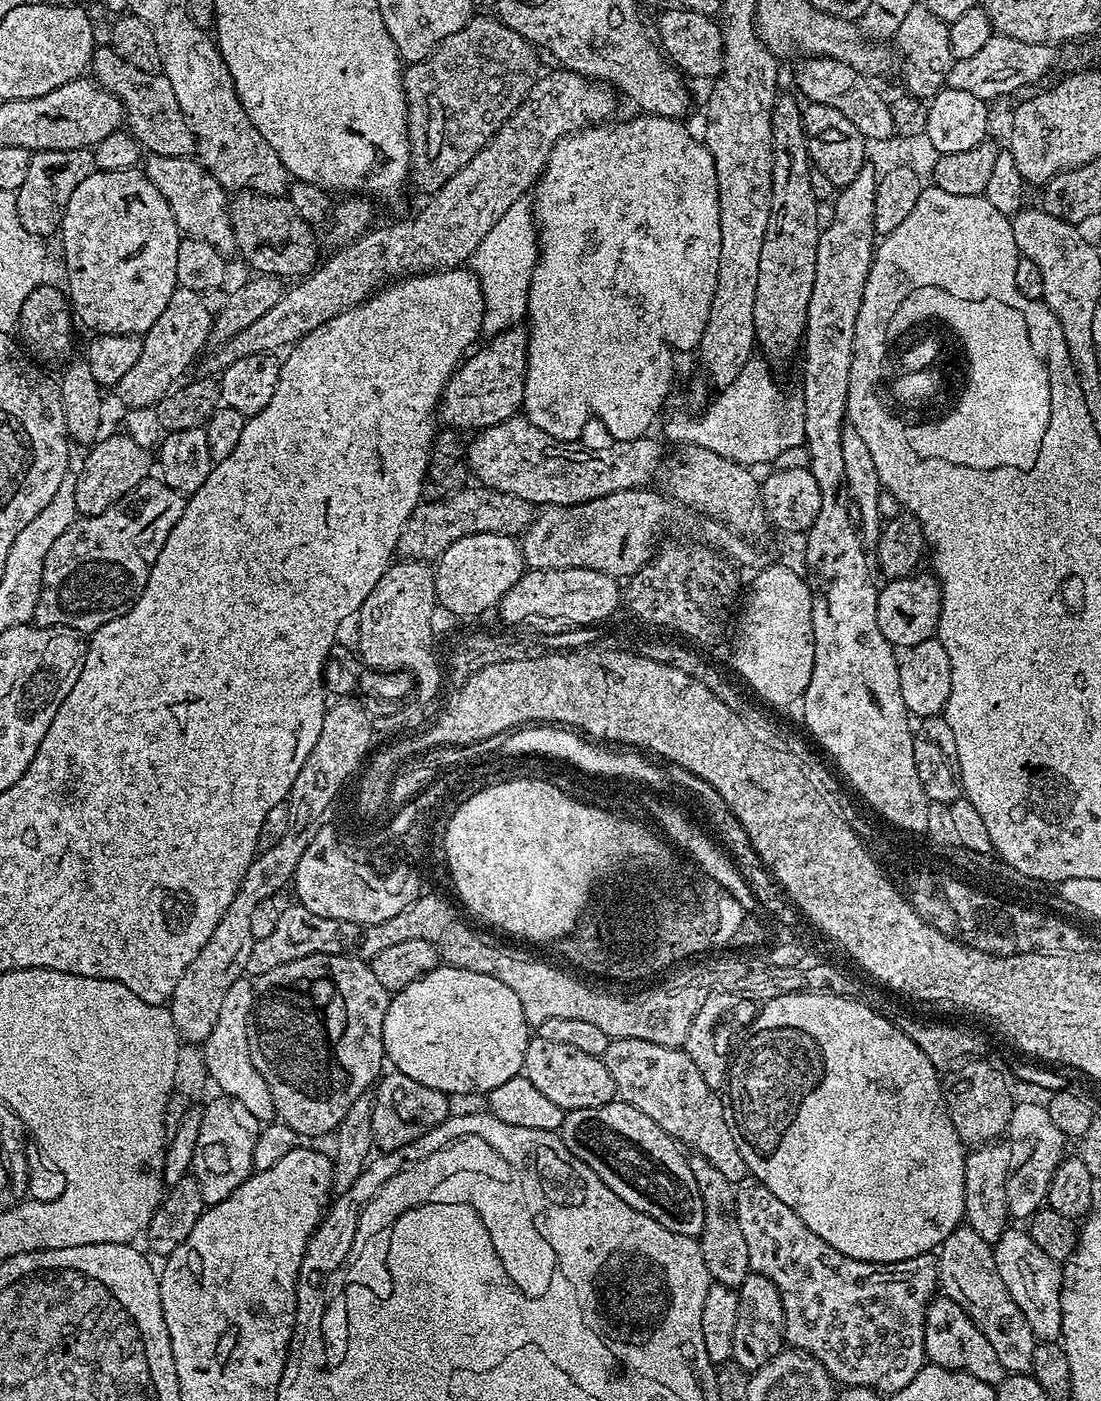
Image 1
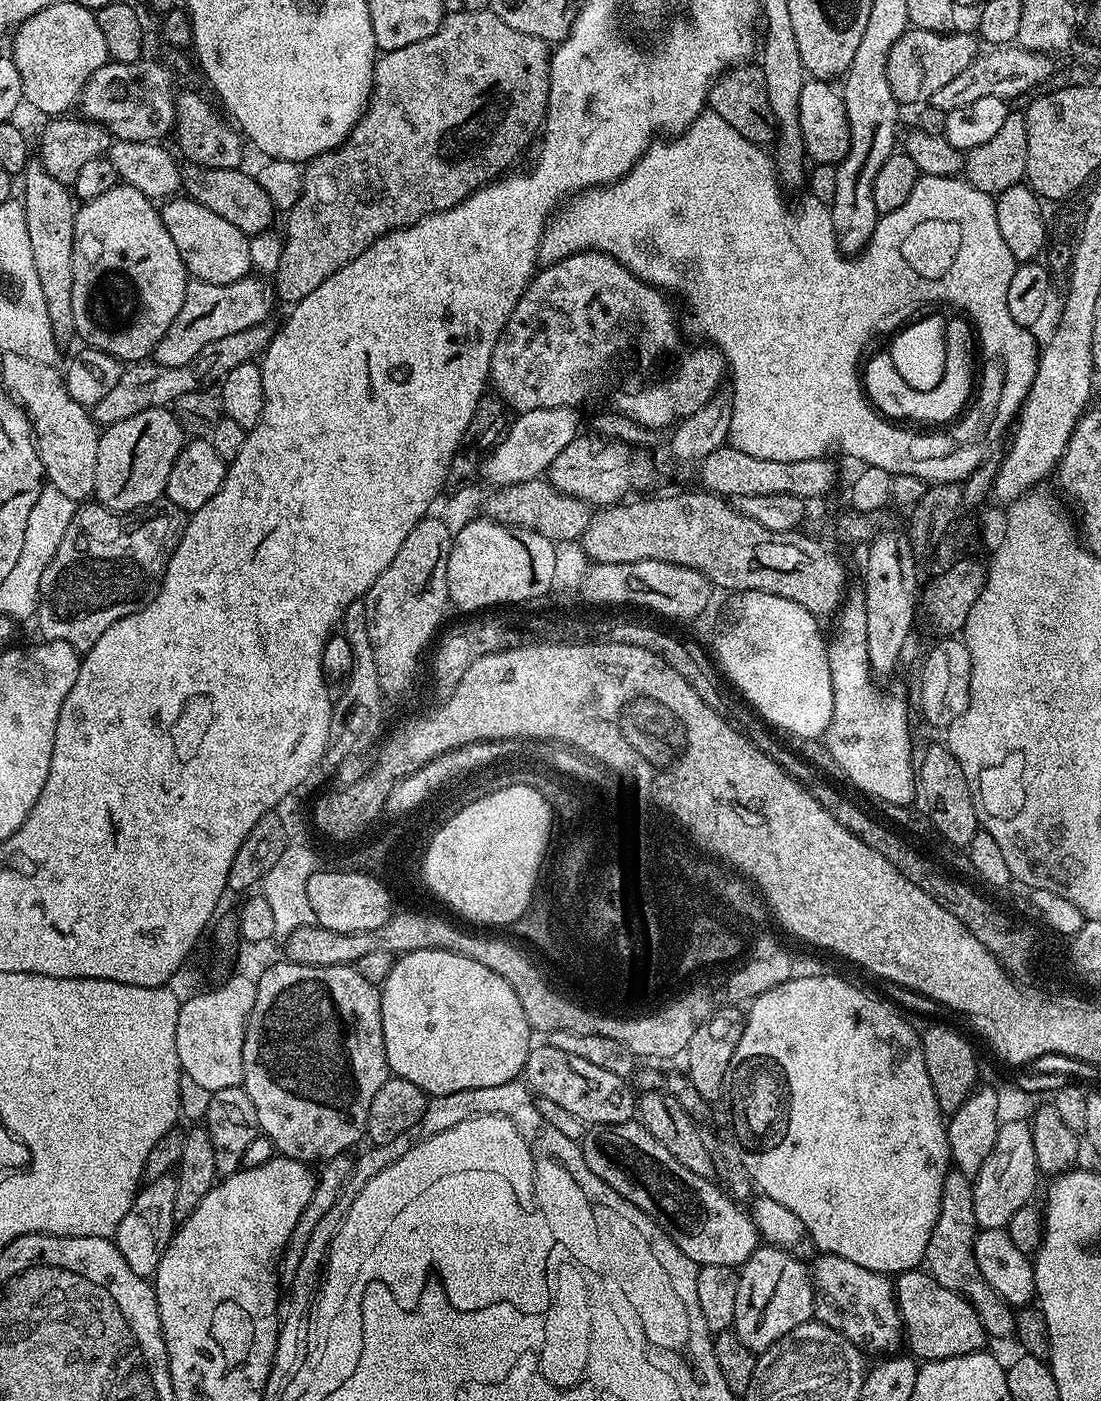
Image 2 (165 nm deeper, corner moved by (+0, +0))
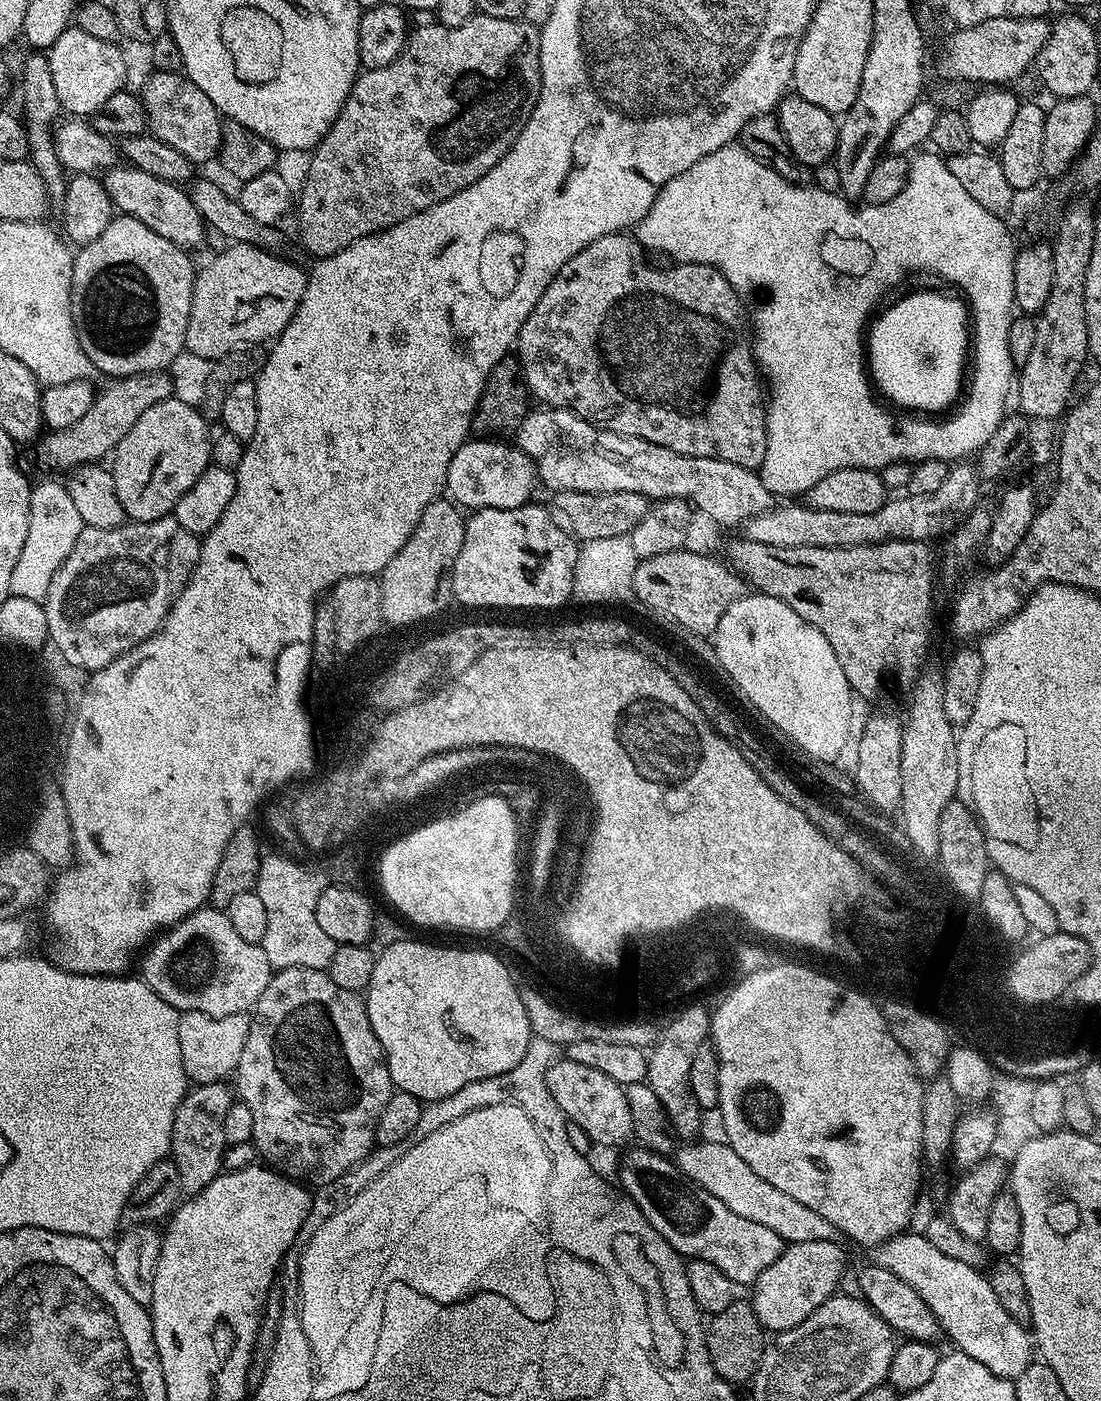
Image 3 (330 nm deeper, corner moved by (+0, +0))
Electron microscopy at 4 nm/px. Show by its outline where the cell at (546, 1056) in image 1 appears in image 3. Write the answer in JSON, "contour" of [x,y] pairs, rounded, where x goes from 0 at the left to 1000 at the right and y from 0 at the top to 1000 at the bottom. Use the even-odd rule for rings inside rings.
{"contour":[[[515,755],[506,756],[504,759],[498,762],[496,772],[500,775],[500,781],[503,781],[503,787],[507,787],[507,789],[510,789],[512,796],[516,797],[519,802],[524,802],[529,807],[532,807],[532,809],[537,812],[539,817],[545,818],[545,817],[550,817],[550,819],[556,819],[559,817],[567,817],[569,814],[573,814],[575,813],[574,799],[572,798],[572,787],[569,787],[569,781],[567,780],[568,774],[558,772],[558,769],[554,769],[551,767],[546,767],[544,764],[539,764],[537,761],[529,761],[526,758],[521,758]]]}

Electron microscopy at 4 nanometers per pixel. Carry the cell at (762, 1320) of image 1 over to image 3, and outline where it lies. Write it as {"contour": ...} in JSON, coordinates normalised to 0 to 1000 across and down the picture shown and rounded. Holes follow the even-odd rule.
{"contour":[[[744,885],[716,888],[707,897],[682,917],[681,930],[688,944],[701,952],[708,952],[732,944],[743,932],[747,932],[755,925],[760,924],[763,913],[767,911],[768,898],[760,886]],[[719,922],[719,928],[716,928]]]}

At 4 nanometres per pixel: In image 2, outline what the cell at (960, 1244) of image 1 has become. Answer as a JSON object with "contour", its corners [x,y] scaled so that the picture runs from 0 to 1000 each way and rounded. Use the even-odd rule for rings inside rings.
{"contour":[[[869,835],[862,836],[856,847],[856,858],[852,872],[845,881],[845,887],[841,889],[839,902],[846,911],[859,921],[866,921],[885,932],[888,941],[892,944],[895,951],[905,956],[922,954],[923,936],[920,931],[915,931],[906,923],[894,914],[888,906],[888,902],[883,897],[883,890],[886,886],[888,874],[885,869],[885,849],[883,842],[877,837]]]}

